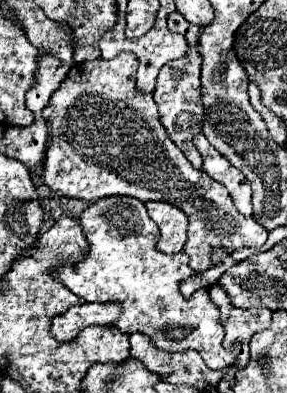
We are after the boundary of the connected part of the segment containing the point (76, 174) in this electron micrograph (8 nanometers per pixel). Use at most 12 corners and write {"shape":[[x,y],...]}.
{"shape":[[139,60],[75,64],[43,108],[61,196],[163,200],[189,268],[267,230],[191,166]]}

